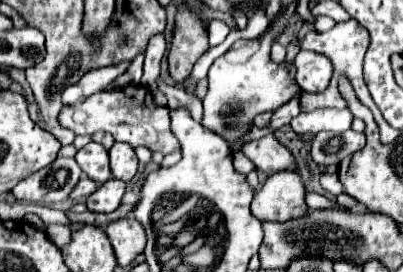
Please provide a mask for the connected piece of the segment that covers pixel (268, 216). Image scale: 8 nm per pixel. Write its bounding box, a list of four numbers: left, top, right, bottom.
[252,172,308,222]

